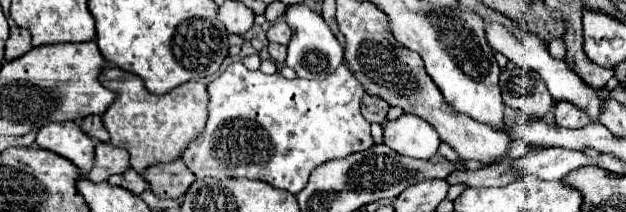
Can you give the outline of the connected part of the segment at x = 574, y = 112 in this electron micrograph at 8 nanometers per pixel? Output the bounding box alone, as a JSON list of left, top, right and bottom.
[555,101,589,129]

